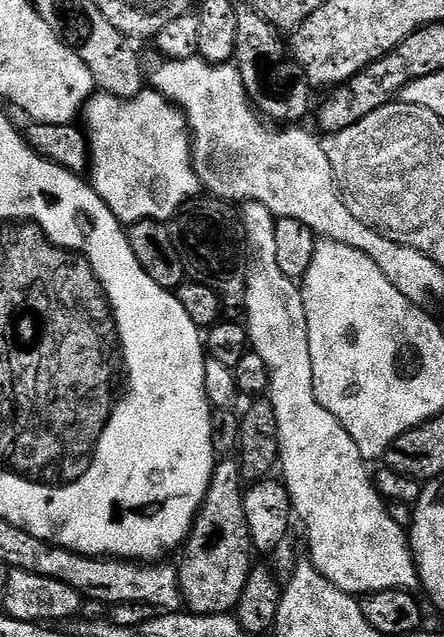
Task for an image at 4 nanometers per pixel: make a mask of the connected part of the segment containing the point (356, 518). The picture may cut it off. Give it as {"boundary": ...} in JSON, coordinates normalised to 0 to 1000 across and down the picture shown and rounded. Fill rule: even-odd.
{"boundary":[[[563,319],[547,328],[554,330],[541,334],[541,341],[550,349],[550,378],[559,386],[550,509],[561,546],[595,564],[608,584],[604,628],[617,641],[626,672],[631,749],[653,779],[660,810],[680,812],[689,823],[689,849],[698,854],[696,885],[759,925],[791,934],[867,925],[939,926],[946,918],[941,890],[932,885],[917,832],[883,818],[872,788],[851,776],[836,744],[824,744],[827,725],[811,714],[811,702],[802,702],[793,683],[784,683],[779,672],[716,631],[703,595],[703,551],[694,545],[694,501],[680,457],[673,443],[640,432],[622,413],[622,342],[592,322]]]}

